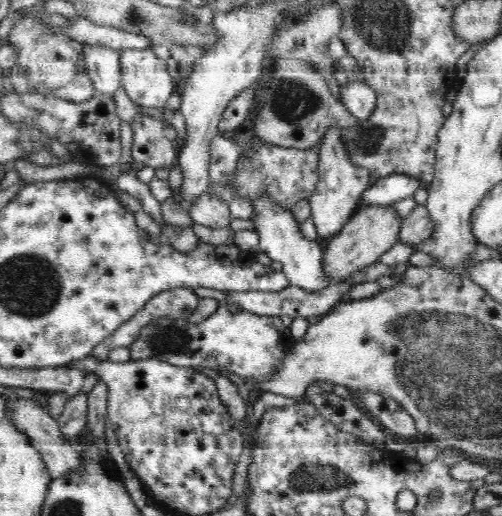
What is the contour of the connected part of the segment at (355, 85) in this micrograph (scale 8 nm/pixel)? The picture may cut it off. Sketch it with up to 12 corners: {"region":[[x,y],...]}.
{"region":[[362,81],[340,87],[341,103],[361,121],[377,94]]}

